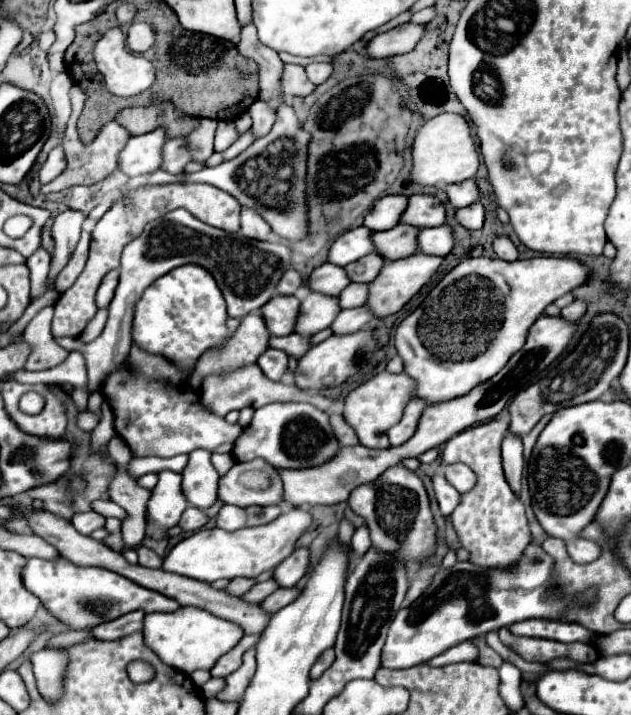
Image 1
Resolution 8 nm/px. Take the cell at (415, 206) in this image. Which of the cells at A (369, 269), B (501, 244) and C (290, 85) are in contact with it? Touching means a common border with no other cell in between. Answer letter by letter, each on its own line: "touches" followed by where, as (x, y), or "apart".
A: apart
B: apart
C: apart

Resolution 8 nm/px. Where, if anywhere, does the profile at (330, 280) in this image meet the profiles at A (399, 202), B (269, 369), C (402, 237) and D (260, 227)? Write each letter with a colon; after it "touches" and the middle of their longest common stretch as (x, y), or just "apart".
A: apart
B: apart
C: apart
D: apart

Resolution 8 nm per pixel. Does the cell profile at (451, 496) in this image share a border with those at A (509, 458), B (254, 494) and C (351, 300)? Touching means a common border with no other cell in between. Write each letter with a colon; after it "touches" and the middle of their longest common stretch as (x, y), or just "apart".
A: apart
B: apart
C: apart

